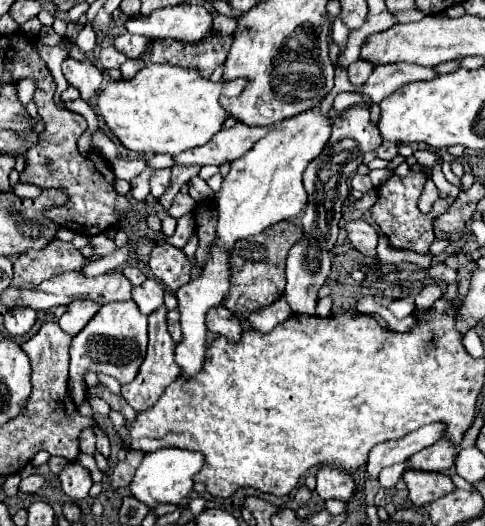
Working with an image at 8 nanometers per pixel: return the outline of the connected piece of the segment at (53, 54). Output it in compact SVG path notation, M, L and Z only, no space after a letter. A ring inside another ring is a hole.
M36 42L38 46L36 46L36 50L38 50L38 56L42 56L42 60L48 64L48 68L52 70L52 76L54 76L54 80L56 80L56 84L58 84L58 88L56 88L56 98L60 98L60 94L70 86L68 84L68 80L64 78L64 74L62 74L62 68L60 68L60 64L62 64L62 60L68 56L68 50L64 48L64 46L44 46L44 44L40 44L40 42Z

